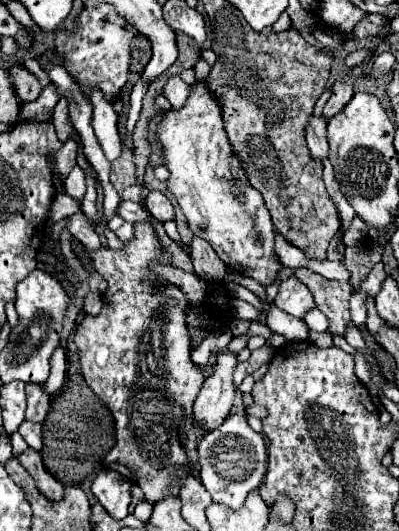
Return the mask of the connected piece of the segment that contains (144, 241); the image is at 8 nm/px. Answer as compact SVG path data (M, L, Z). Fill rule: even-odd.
M136 223L136 239L134 239L132 243L126 243L124 251L104 249L104 251L98 251L98 253L90 253L96 271L108 281L108 289L106 289L106 293L102 295L102 301L104 301L102 311L100 311L96 317L94 317L94 315L86 315L86 317L82 319L82 323L76 327L76 331L74 331L74 343L78 345L78 351L80 351L80 369L82 369L84 381L86 381L88 387L104 401L104 405L112 411L114 421L116 421L116 447L114 447L112 451L108 451L108 455L104 457L104 465L106 465L108 469L112 469L112 471L124 475L124 477L128 477L132 483L136 483L136 485L144 491L144 495L146 495L148 501L160 501L160 499L164 499L164 497L174 495L174 493L180 491L180 477L178 477L174 465L176 465L176 463L184 463L184 465L188 467L188 461L186 461L186 453L184 453L184 449L182 449L182 445L180 445L180 435L178 435L178 433L180 433L180 425L182 425L182 415L184 415L184 413L188 413L188 415L192 413L194 399L196 399L196 395L198 395L198 391L200 391L200 387L202 387L202 383L204 383L202 371L194 369L194 363L190 361L190 329L188 329L188 325L186 325L186 313L188 313L190 301L188 301L186 293L180 291L174 283L168 283L164 277L154 277L154 279L152 279L150 263L160 263L164 255L166 255L166 253L164 253L162 243L158 241L158 237L156 237L156 233L152 231L152 227L148 227L146 223ZM158 281L160 281L162 285L156 289L156 283L158 283Z

